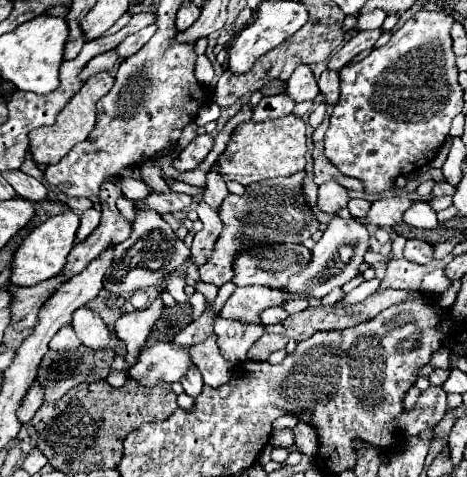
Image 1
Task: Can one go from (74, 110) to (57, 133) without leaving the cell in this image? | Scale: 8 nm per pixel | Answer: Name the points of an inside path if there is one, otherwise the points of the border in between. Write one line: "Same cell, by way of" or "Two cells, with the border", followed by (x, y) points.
Same cell, by way of (69, 122)

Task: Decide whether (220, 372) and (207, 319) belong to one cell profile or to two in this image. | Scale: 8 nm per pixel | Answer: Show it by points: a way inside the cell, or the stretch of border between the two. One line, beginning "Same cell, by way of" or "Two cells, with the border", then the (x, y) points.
Two cells, with the border (192, 346), (197, 346), (197, 343), (205, 342), (211, 335), (214, 334)

